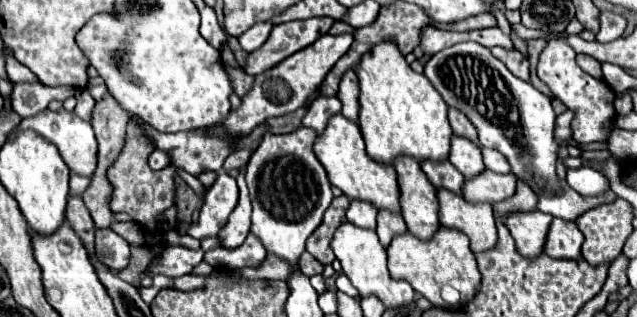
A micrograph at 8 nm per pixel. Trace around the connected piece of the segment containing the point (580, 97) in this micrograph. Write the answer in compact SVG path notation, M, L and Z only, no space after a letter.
M549 40L547 42L543 52L539 54L537 76L539 76L539 80L543 80L551 88L555 98L561 100L573 112L573 140L577 144L607 140L605 124L616 117L615 108L613 108L615 92L603 80L589 76L587 72L583 72L577 66L575 50L567 42L563 42L563 40Z

